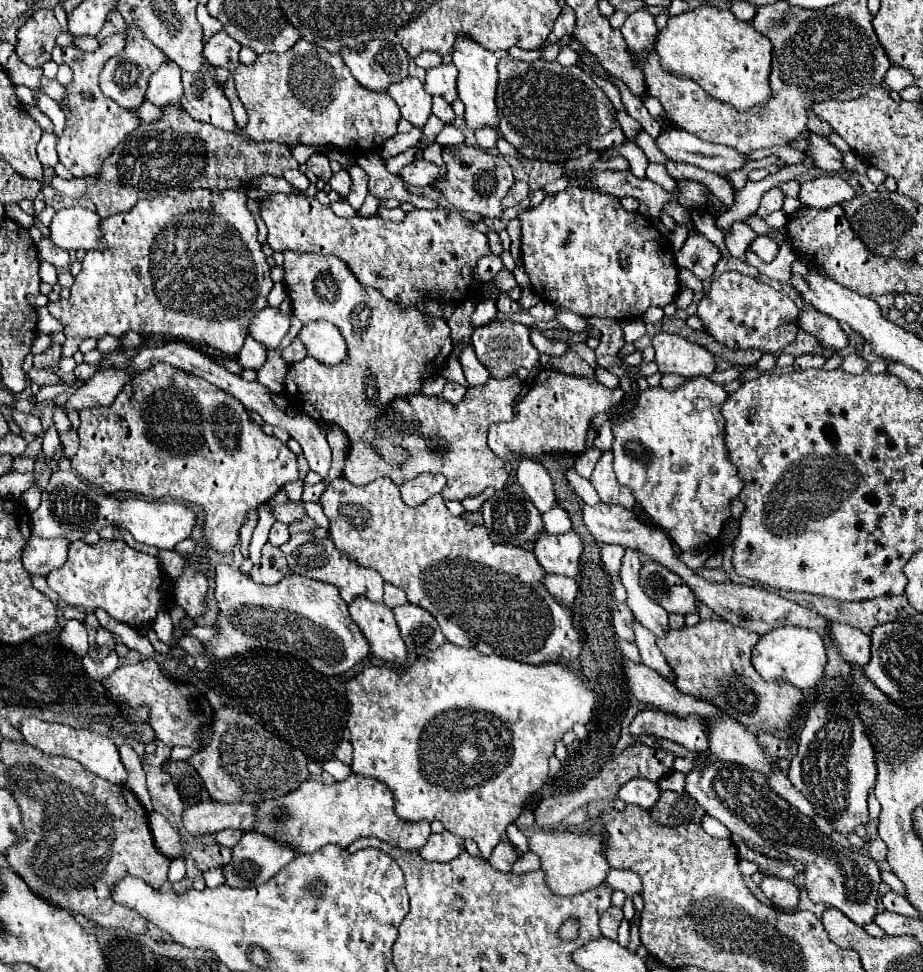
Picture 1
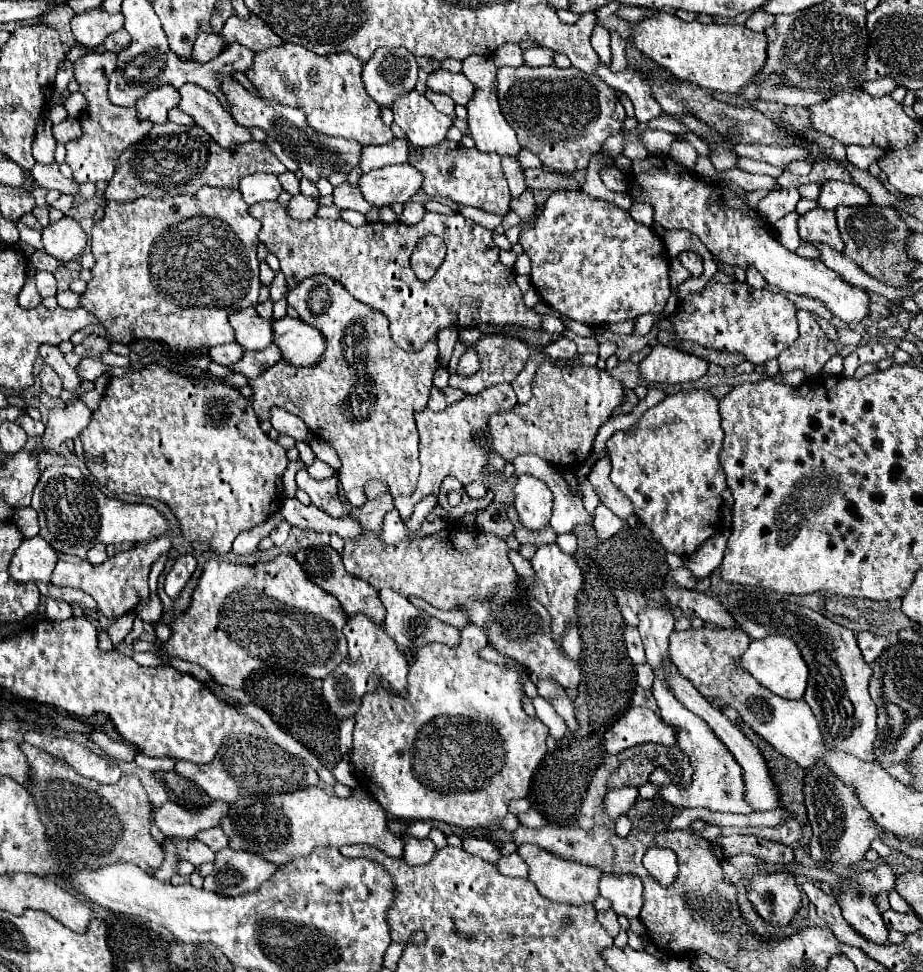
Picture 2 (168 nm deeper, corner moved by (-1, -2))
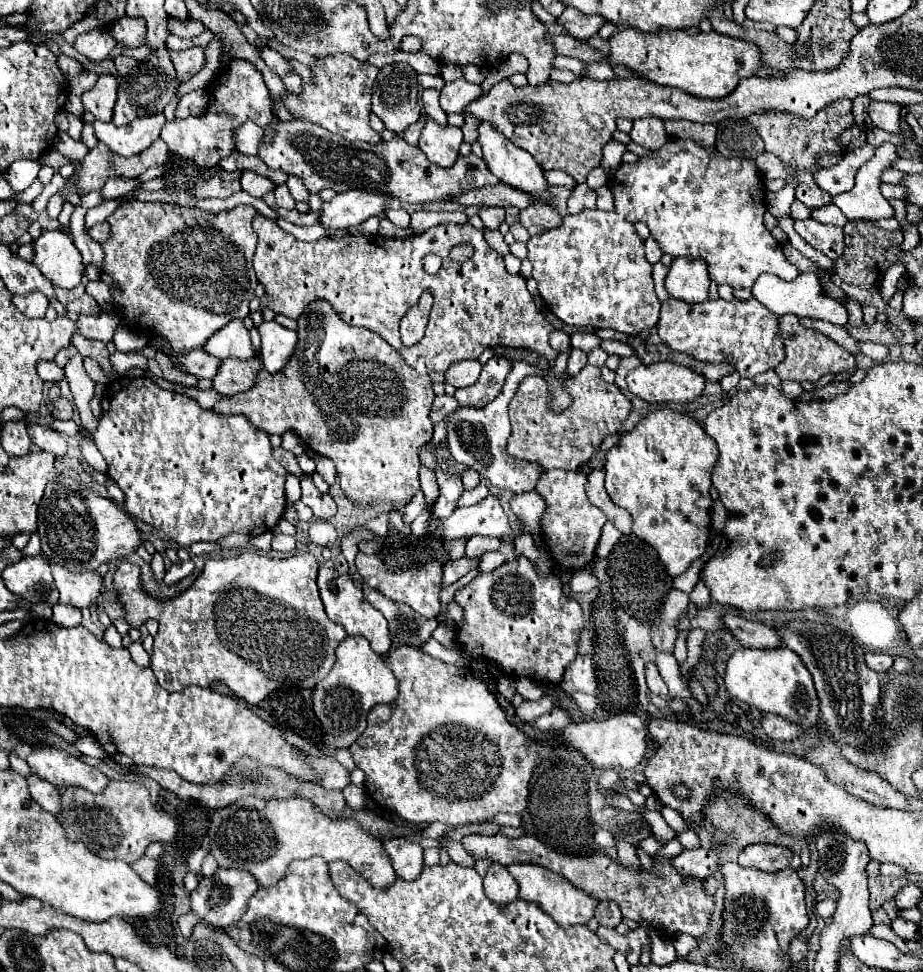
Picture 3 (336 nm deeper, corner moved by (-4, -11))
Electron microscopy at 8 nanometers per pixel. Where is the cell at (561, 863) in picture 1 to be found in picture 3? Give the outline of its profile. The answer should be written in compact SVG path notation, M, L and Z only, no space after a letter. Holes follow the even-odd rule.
M510 864L508 872L514 876L514 880L520 886L518 898L538 904L558 926L568 928L568 926L576 926L576 924L586 924L594 916L594 908L596 908L598 900L594 902L592 896L586 896L586 892L582 892L576 886L572 886L570 882L566 882L566 878L562 878L560 874L554 874L536 864Z

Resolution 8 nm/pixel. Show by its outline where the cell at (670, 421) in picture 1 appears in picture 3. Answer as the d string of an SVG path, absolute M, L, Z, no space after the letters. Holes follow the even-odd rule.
M672 410L648 414L608 450L604 468L608 496L632 514L632 532L658 552L672 576L686 572L706 548L712 506L710 474L716 458L716 442L704 434L702 426Z

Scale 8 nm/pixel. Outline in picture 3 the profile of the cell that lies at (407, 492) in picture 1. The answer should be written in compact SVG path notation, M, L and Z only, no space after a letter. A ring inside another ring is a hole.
M316 300L312 302L310 306L306 306L304 314L298 318L298 344L290 356L290 360L286 362L286 368L282 368L280 372L276 374L270 374L266 370L260 370L258 372L258 378L254 382L254 386L246 392L240 392L240 394L234 394L234 396L224 396L220 398L212 410L216 414L246 414L254 426L258 426L260 430L268 432L268 434L278 434L282 436L284 432L294 432L298 438L302 438L316 454L320 456L328 456L334 464L336 464L336 470L338 470L338 480L340 480L340 486L344 490L344 494L352 500L358 500L362 502L364 506L370 506L372 502L406 502L410 500L418 490L420 490L420 482L418 482L418 470L420 470L420 460L418 460L418 448L422 444L426 444L430 438L432 438L432 422L428 418L428 412L432 408L432 400L434 400L434 390L432 390L432 380L430 376L424 376L424 374L418 374L414 372L406 360L388 344L384 342L378 334L370 332L370 330L364 330L364 328L356 328L356 326L348 326L346 322L342 322L334 310L330 310L330 304L326 300Z

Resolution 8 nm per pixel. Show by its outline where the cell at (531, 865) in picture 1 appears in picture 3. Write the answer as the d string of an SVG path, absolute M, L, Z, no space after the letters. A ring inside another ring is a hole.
M492 864L484 878L484 894L498 906L506 906L518 900L518 884L508 874L506 866Z

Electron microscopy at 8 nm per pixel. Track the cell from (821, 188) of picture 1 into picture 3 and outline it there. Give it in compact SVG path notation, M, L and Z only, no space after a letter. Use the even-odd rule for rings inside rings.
M888 142L882 144L876 148L874 158L858 170L852 192L844 192L832 198L832 202L844 212L848 220L880 220L894 216L894 208L880 194L880 176L892 166L894 160L898 160L896 146Z

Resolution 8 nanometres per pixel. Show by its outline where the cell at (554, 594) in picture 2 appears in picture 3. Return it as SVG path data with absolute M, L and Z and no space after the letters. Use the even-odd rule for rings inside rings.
M518 556L516 560L504 562L488 574L476 576L470 584L462 586L454 594L454 600L464 612L464 622L456 626L458 646L464 648L466 654L476 656L484 662L496 662L506 676L528 676L538 682L558 684L564 676L566 666L574 662L578 654L578 640L584 626L584 614L580 604L564 594L562 582L556 574L540 576L528 558Z

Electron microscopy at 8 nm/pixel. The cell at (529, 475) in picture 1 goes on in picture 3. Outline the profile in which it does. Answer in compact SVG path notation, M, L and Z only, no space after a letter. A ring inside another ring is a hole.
M524 492L524 494L514 494L510 500L512 512L526 524L528 532L540 534L540 518L546 510L546 502L542 500L540 494L536 492Z

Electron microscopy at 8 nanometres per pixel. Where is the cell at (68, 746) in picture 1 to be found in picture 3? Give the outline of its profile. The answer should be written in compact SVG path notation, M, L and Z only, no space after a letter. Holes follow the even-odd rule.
M36 748L26 762L32 774L52 782L56 788L78 786L96 794L102 792L110 782L98 768L56 748Z

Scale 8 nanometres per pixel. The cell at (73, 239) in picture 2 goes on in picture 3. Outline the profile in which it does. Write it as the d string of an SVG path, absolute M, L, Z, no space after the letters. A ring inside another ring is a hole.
M52 230L32 242L34 258L30 260L54 286L76 288L82 280L82 258L70 236Z

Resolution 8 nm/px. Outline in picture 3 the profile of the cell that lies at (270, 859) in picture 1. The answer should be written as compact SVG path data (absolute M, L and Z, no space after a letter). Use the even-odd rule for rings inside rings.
M218 868L214 876L202 876L200 884L194 892L190 892L190 906L196 916L200 916L206 924L216 928L226 928L238 918L242 918L246 904L250 900L250 894L258 890L256 880L246 870L234 870L234 868Z

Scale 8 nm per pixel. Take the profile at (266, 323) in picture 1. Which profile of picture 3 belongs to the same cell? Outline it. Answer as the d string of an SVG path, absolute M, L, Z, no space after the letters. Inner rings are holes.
M234 320L222 326L222 330L218 330L218 334L212 334L210 342L206 342L202 350L220 360L254 358L254 348L250 344L248 330L242 326L242 320Z

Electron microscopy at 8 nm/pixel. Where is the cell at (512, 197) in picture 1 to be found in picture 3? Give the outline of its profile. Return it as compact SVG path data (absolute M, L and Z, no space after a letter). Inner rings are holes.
M532 202L532 206L520 210L520 224L530 232L530 236L544 234L546 230L558 228L562 224L562 216L540 202Z

